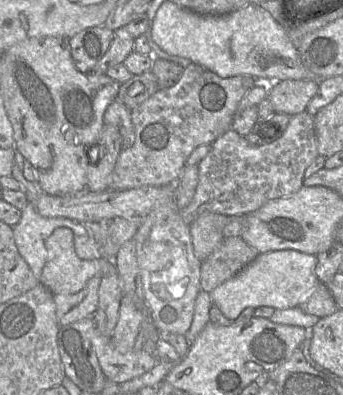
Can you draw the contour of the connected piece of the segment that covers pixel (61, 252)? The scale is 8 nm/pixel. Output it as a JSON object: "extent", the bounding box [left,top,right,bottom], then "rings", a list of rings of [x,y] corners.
{"extent":[39,228,100,295],"rings":[[[58,228],[46,240],[47,259],[39,283],[54,295],[73,295],[100,273],[97,259],[80,260],[74,249],[73,232]]]}

